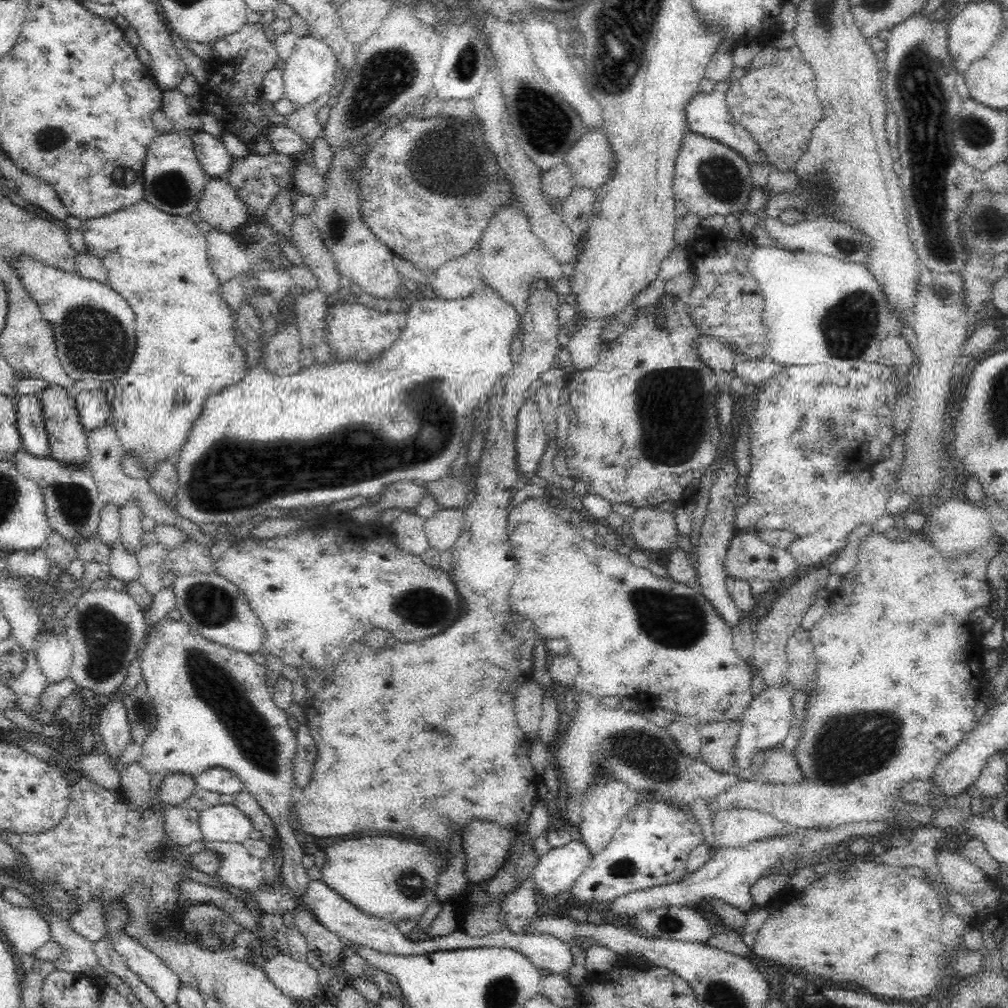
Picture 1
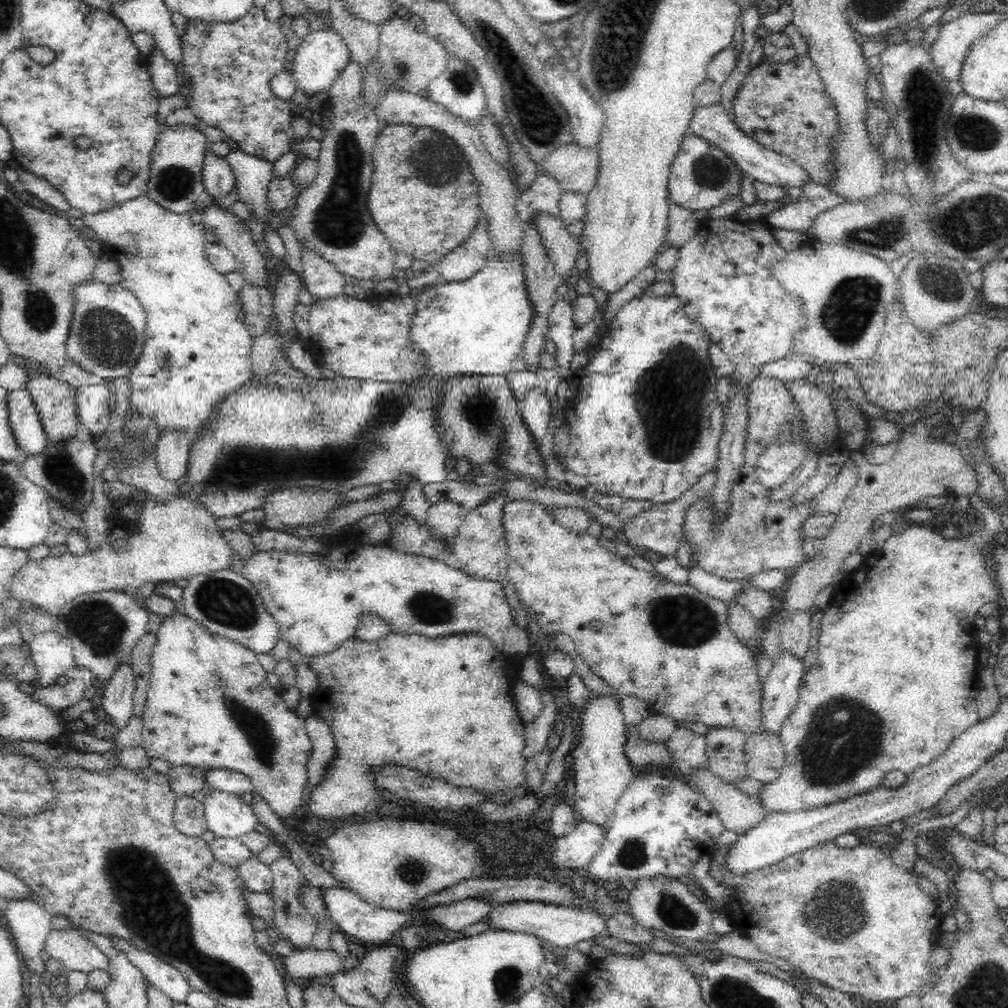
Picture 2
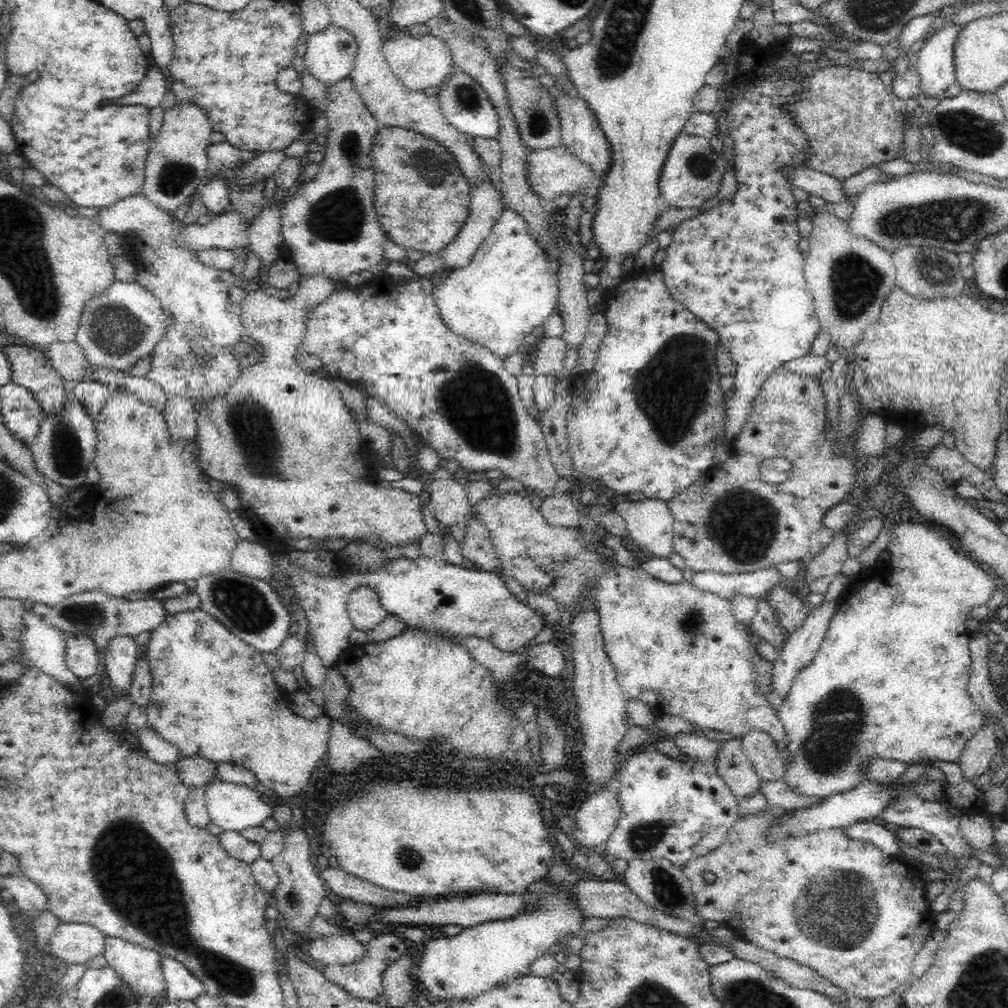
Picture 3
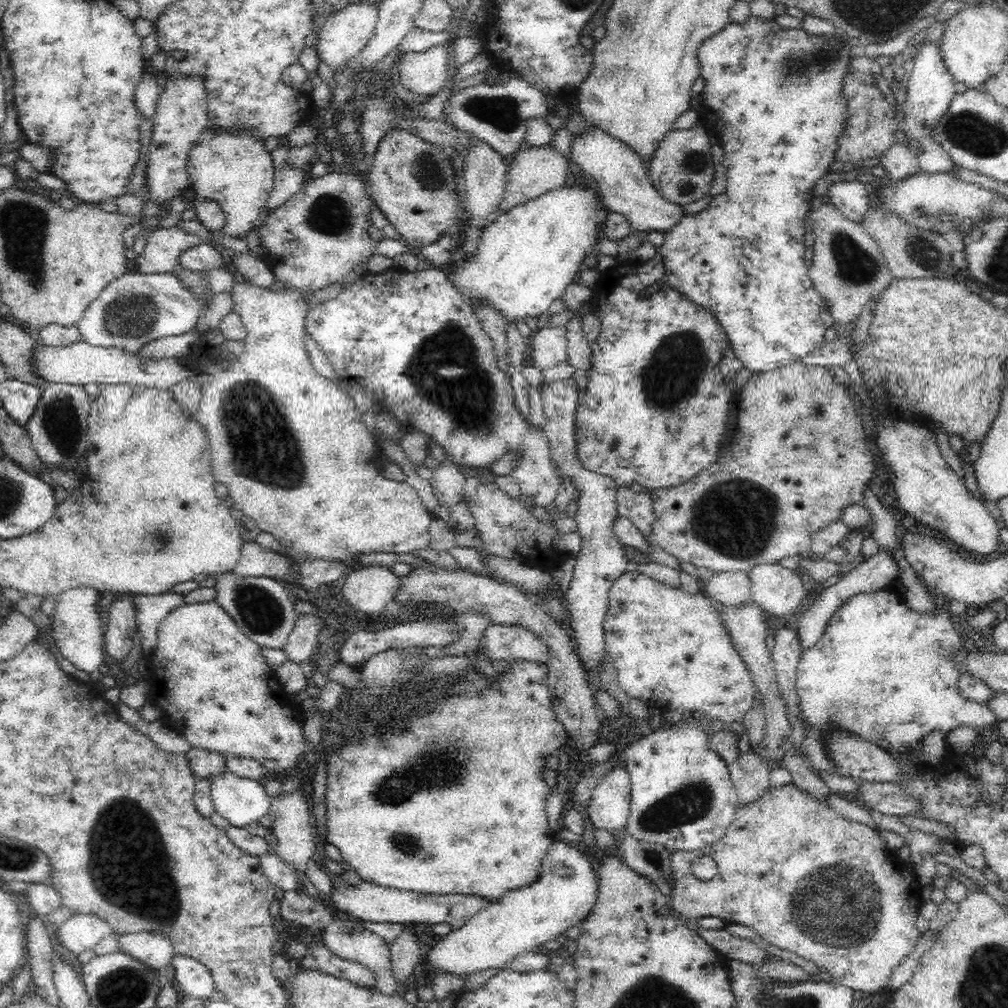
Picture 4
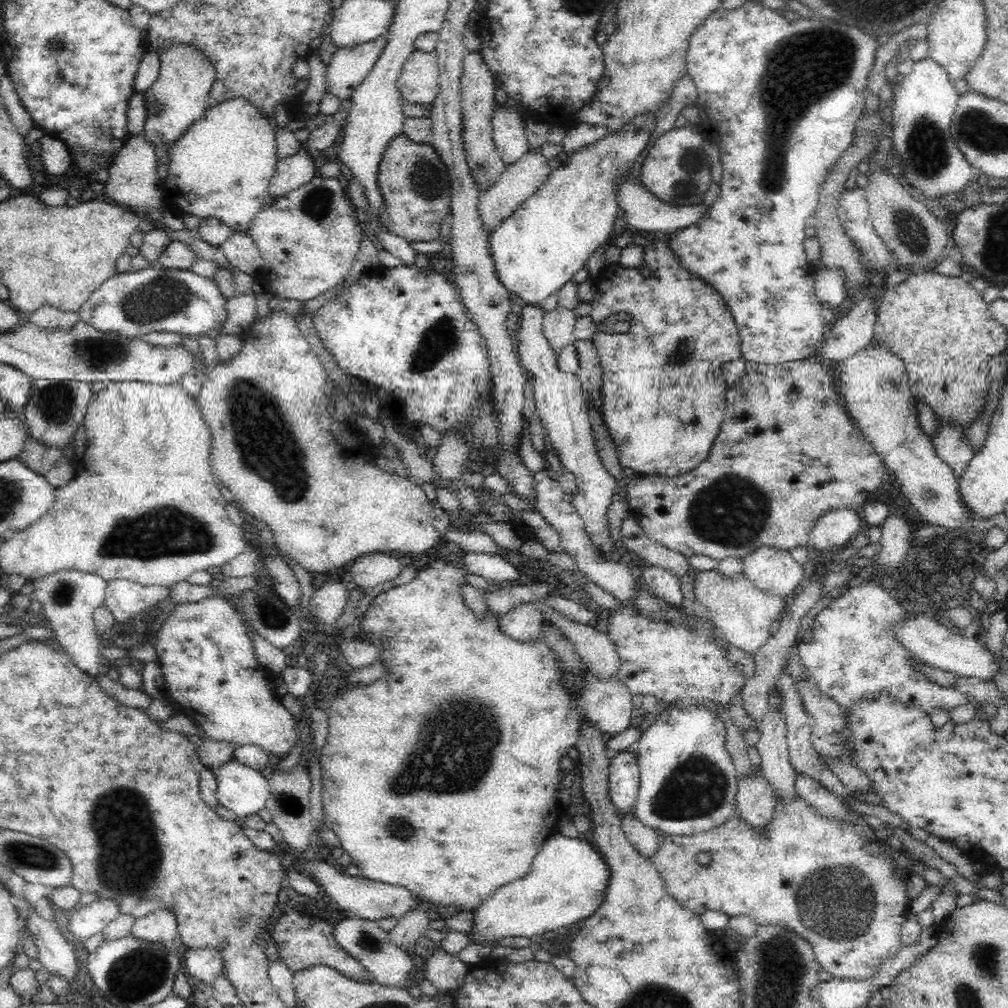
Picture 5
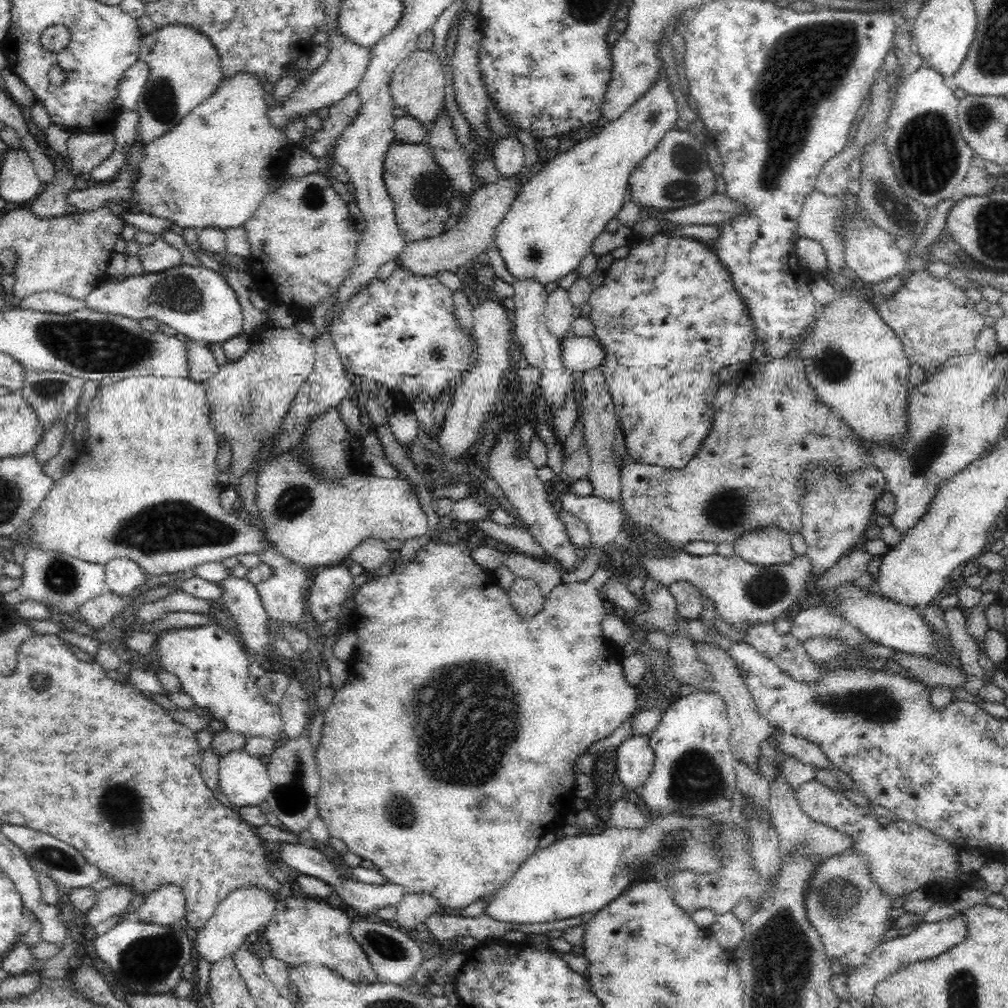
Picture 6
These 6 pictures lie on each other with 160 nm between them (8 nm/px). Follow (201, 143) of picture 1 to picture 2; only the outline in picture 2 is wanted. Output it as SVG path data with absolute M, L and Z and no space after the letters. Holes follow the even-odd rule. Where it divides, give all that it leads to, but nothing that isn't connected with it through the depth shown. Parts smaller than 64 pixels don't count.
M210 146L204 152L202 174L206 192L214 199L226 196L235 188L235 174L229 162L225 156L214 154Z

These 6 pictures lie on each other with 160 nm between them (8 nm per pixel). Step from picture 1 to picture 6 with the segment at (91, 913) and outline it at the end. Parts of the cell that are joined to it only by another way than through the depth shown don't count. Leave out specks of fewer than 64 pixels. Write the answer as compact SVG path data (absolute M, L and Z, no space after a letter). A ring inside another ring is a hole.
M249 886L233 890L216 908L215 913L206 922L204 928L197 932L196 944L193 947L193 962L200 959L210 963L225 958L231 958L238 946L247 943L252 937L258 935L259 929L269 923L274 914L275 897L270 896L268 891Z

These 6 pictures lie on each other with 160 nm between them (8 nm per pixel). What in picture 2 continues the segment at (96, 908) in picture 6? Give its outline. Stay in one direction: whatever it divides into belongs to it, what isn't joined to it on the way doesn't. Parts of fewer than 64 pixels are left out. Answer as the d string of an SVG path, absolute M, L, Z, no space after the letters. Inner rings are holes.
M50 931L43 949L68 971L78 970L88 974L93 970L103 970L109 974L108 957L78 931Z

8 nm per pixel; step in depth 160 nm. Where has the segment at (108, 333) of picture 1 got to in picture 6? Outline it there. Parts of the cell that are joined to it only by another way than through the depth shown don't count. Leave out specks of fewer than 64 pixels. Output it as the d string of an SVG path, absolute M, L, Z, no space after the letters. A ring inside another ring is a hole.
M182 264L175 268L159 271L158 273L143 273L124 282L105 281L84 300L86 308L102 314L116 314L126 317L138 324L144 319L152 319L156 324L166 324L174 328L177 333L184 334L192 341L201 341L206 344L224 343L228 338L234 338L242 330L242 311L236 299L236 293L226 283L222 274L217 274L203 265L193 268Z

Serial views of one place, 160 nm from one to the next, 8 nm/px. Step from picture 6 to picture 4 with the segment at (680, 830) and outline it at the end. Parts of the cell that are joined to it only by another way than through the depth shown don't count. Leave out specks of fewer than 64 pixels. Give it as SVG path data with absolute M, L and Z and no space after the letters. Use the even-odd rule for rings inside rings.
M554 840L541 862L541 871L536 882L507 892L489 907L479 910L464 926L452 929L427 952L427 963L435 973L450 973L462 977L464 981L471 975L492 968L499 972L508 970L509 962L515 956L533 952L536 946L543 947L546 942L564 934L568 928L583 922L596 902L597 890L598 877L586 856L568 842Z

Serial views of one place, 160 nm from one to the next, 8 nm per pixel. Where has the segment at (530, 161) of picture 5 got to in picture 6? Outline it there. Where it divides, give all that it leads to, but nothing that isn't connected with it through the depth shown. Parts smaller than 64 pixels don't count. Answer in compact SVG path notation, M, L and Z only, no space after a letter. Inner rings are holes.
M517 175L510 178L502 177L498 182L483 184L476 188L468 201L468 206L459 217L459 223L454 228L430 240L406 243L406 248L399 255L397 263L418 276L436 277L440 271L458 273L461 266L486 254L494 245L496 230L506 218L523 184Z

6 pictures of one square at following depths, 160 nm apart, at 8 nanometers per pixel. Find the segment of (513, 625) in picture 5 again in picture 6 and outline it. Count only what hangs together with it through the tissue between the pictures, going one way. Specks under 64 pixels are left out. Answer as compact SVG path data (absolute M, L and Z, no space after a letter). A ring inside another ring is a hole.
M516 577L512 584L509 599L514 611L520 615L520 619L534 618L544 606L545 598L539 589L540 586L530 580Z

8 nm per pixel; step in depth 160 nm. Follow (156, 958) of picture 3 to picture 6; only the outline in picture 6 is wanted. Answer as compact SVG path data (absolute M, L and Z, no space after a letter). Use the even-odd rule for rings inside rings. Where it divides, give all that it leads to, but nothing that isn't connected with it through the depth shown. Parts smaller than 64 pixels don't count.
M166 885L145 898L135 919L142 923L173 926L174 923L183 922L184 916L185 900L182 891L174 885Z

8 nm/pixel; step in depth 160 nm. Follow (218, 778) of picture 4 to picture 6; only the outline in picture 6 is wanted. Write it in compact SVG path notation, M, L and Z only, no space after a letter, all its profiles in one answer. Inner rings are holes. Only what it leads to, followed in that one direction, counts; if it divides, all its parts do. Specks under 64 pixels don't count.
M244 751L219 758L219 786L233 806L257 806L271 791L271 780L261 760Z

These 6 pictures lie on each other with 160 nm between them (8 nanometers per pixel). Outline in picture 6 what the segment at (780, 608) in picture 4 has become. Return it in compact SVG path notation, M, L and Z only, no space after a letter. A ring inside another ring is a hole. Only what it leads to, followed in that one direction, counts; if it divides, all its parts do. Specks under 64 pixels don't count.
M778 527L743 534L735 542L735 554L743 561L764 567L789 565L797 557L791 536Z

